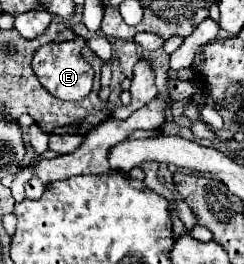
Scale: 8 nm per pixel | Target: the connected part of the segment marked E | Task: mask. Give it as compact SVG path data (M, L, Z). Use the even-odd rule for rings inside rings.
M75 37L73 41L65 41L65 43L41 45L33 53L33 61L31 61L33 73L53 97L63 101L79 101L89 95L93 85L93 67L81 57L81 49L85 47L85 43L87 41L83 37Z

